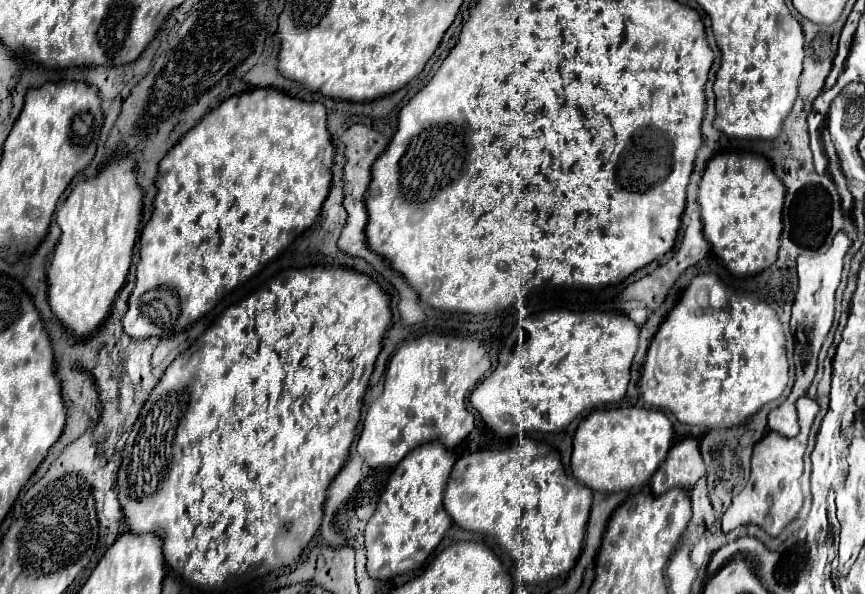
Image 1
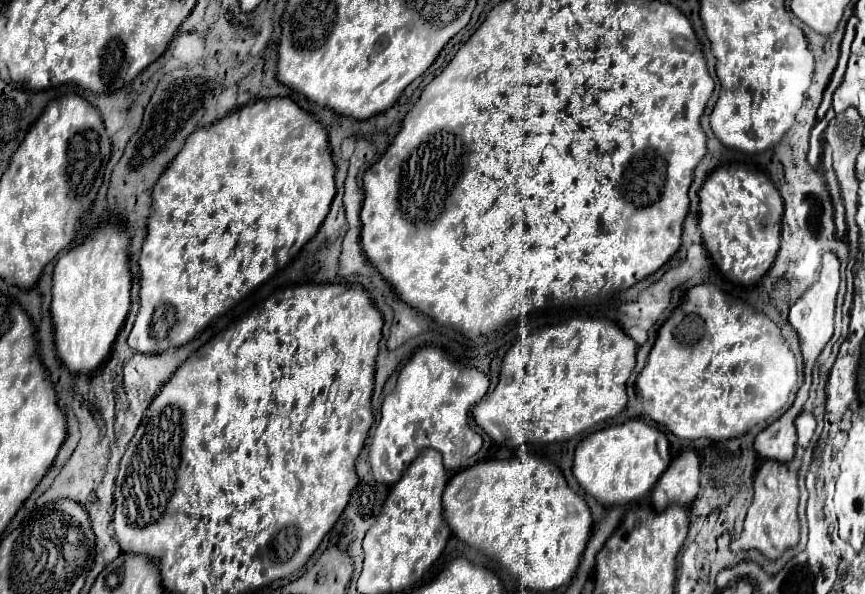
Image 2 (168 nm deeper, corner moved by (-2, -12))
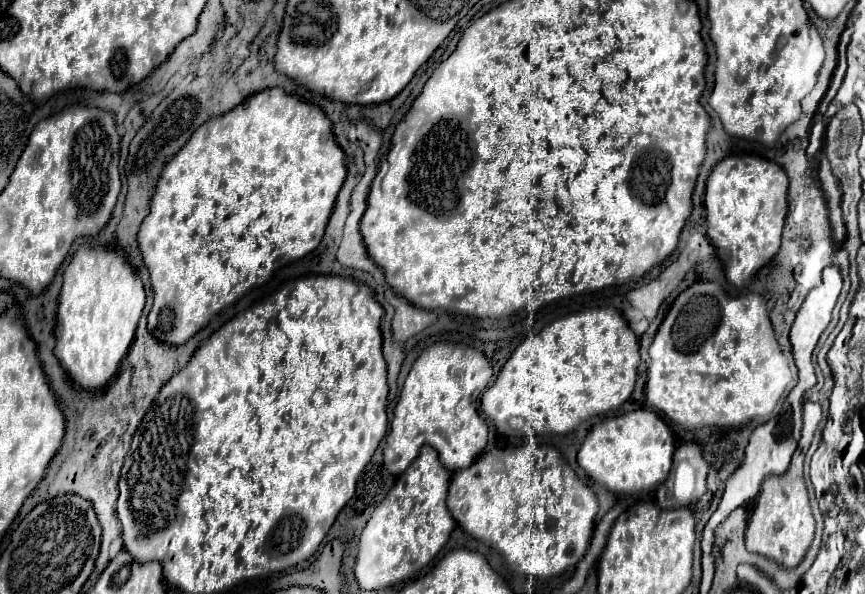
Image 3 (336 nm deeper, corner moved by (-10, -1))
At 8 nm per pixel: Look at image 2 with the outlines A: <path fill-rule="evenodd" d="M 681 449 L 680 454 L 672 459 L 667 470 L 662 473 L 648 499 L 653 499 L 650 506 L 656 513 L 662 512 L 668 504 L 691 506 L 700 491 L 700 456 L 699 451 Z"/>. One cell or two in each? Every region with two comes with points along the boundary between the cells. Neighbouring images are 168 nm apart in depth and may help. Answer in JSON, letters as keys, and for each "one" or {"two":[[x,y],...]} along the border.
{"A":"one"}

